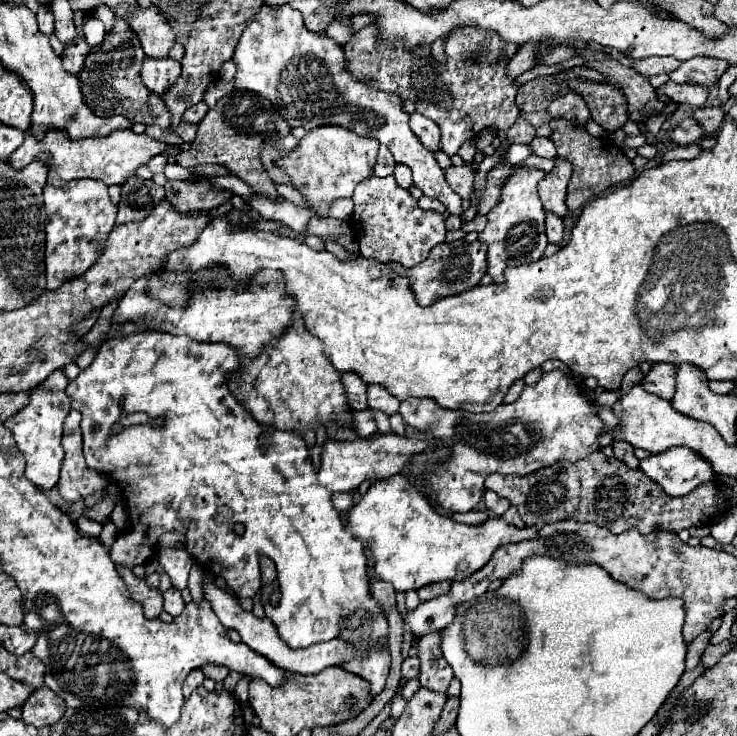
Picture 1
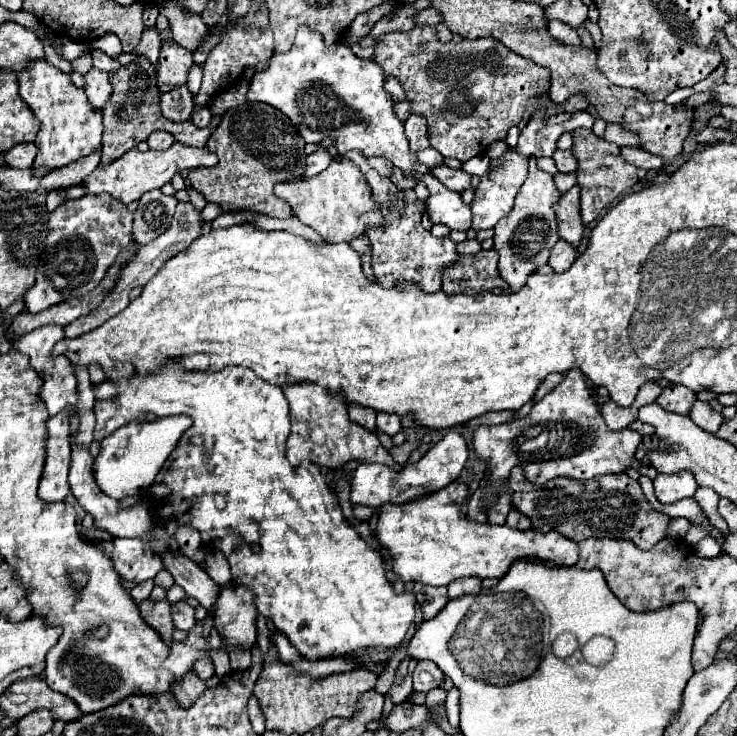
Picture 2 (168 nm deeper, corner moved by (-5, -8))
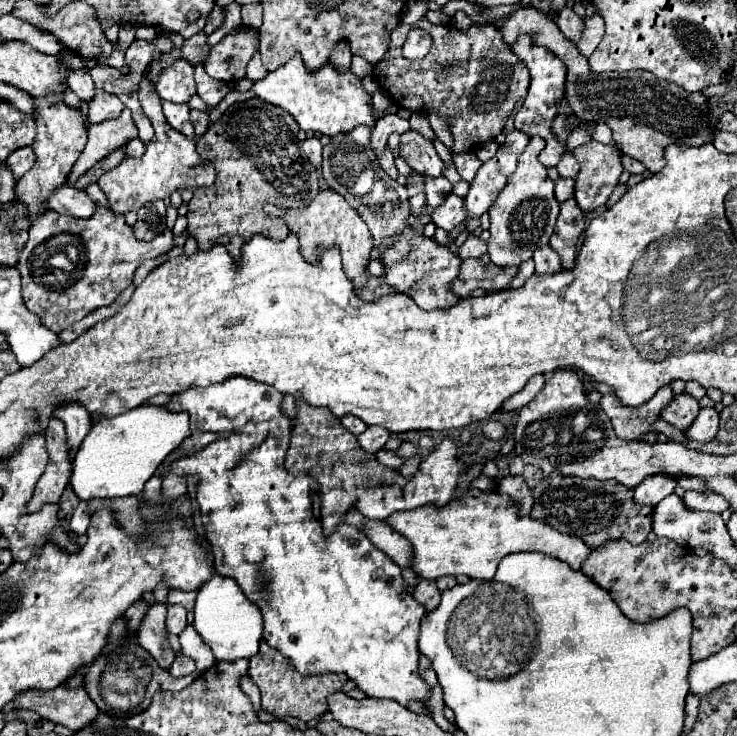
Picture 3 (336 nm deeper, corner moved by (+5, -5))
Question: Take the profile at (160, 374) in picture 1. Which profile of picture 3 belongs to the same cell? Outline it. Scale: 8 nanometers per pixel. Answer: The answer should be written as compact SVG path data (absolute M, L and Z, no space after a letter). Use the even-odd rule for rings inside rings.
M236 376L236 378L230 378L222 384L212 384L208 388L190 388L182 394L176 394L172 398L170 404L166 404L166 408L170 410L180 410L180 412L188 412L190 414L190 426L192 430L202 430L202 432L216 432L220 436L226 436L226 434L232 434L232 432L246 432L248 426L252 424L258 424L262 420L270 420L270 434L268 438L258 446L254 448L250 454L248 454L248 460L240 462L234 470L232 470L232 476L226 478L226 488L220 486L220 488L208 488L204 482L198 482L196 486L196 498L198 498L198 504L200 504L200 510L202 510L202 526L204 526L204 538L208 540L208 544L212 546L212 552L214 552L214 566L216 566L216 572L222 574L222 576L232 576L238 586L242 588L244 596L248 600L254 600L256 606L260 608L262 612L262 618L264 618L264 640L280 650L284 656L288 656L292 660L292 664L296 666L296 670L300 674L322 674L322 672L346 672L346 676L350 680L356 682L356 686L368 696L368 698L392 698L396 700L398 704L402 706L408 706L410 702L422 702L426 698L430 698L430 688L424 684L424 680L420 678L418 674L418 658L420 658L420 652L418 652L418 626L420 626L420 620L424 618L426 614L426 608L422 604L418 604L412 596L400 596L400 592L404 590L404 580L402 580L402 574L400 574L400 568L384 554L380 552L368 538L364 532L360 532L358 528L354 526L348 526L348 524L340 524L338 530L330 536L330 538L324 538L322 534L322 526L320 522L312 516L312 500L310 500L310 492L308 492L308 486L310 486L310 478L300 472L298 476L290 474L286 468L284 468L284 456L286 456L286 450L288 450L288 444L290 444L290 420L282 414L280 410L280 402L282 402L282 396L280 392L276 392L276 388L268 386L268 384L262 384L262 382L256 382L256 380L248 380L248 378L242 378L242 376Z

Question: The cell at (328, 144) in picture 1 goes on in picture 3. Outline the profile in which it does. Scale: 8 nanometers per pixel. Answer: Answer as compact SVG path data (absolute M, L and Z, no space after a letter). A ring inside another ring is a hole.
M320 190L316 200L312 200L306 208L302 210L280 210L276 218L282 218L288 224L290 234L296 234L300 240L300 250L304 260L316 262L316 250L320 248L332 248L336 246L342 254L342 264L346 276L352 280L354 290L360 290L366 286L370 274L368 274L368 264L370 264L370 252L374 248L374 238L360 218L360 214L350 208L350 204L336 194L334 190Z

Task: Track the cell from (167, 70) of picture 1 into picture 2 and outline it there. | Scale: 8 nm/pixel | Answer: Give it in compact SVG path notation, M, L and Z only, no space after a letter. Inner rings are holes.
M182 85L170 93L162 93L160 107L162 107L162 115L170 121L188 121L192 115L192 109L194 109L192 93L188 91L186 85Z

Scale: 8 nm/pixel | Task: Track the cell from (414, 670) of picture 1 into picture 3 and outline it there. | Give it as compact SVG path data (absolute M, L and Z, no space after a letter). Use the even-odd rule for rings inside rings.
M420 656L420 664L418 664L418 668L420 668L420 676L422 676L422 680L424 680L424 682L426 682L430 688L438 684L438 678L436 678L434 668L432 668L432 664L428 662L428 658Z

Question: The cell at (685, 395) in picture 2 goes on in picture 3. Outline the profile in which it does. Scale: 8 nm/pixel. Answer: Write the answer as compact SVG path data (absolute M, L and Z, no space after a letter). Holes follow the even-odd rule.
M680 394L664 408L662 418L678 430L688 430L692 420L696 420L698 410L700 410L700 404L696 398L688 394Z

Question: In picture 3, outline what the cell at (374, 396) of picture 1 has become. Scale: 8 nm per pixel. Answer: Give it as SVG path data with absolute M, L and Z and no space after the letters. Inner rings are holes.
M368 426L366 432L362 432L358 436L358 444L368 448L370 454L376 454L380 448L384 448L388 438L390 438L390 432L386 428L382 428L382 426Z

